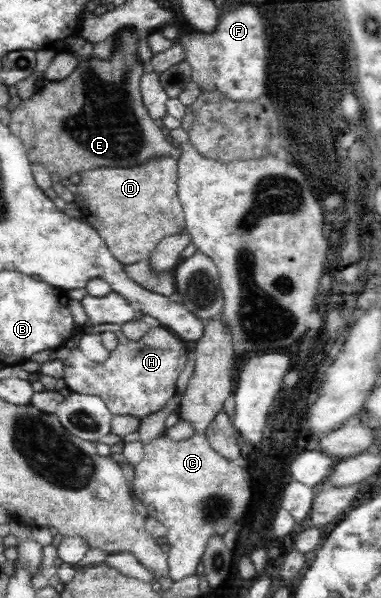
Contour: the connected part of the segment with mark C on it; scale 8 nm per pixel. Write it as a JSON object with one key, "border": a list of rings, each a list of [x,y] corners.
{"border":[[[165,433],[154,437],[148,444],[143,445],[144,458],[135,466],[133,492],[137,499],[146,507],[152,518],[162,522],[168,538],[167,553],[168,571],[172,582],[196,575],[196,566],[201,561],[207,548],[210,536],[221,535],[232,528],[236,520],[246,514],[246,508],[252,500],[252,488],[244,480],[244,470],[228,462],[220,456],[208,443],[206,435],[194,435],[186,440],[170,439]]]}

